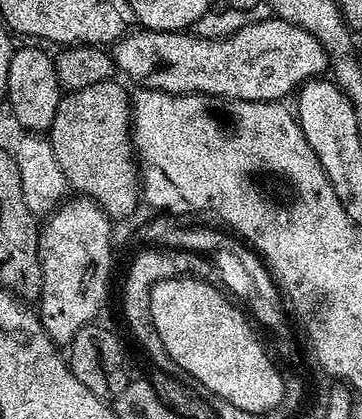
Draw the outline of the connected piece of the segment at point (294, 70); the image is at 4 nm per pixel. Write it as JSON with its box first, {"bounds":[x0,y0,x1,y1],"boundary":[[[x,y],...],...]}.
{"bounds":[111,18,331,102],"boundary":[[[268,18],[263,21],[257,21],[254,24],[243,26],[237,32],[234,32],[225,39],[204,40],[188,31],[182,30],[179,32],[146,32],[144,30],[133,30],[121,37],[112,45],[111,55],[118,73],[126,72],[133,80],[138,80],[136,83],[143,88],[158,88],[160,92],[170,92],[171,94],[183,94],[184,96],[217,96],[220,100],[271,100],[274,102],[284,101],[285,95],[289,91],[292,93],[294,89],[305,83],[306,80],[311,80],[322,75],[321,72],[330,67],[331,61],[329,53],[326,52],[324,46],[316,40],[307,30],[303,30],[299,26],[287,23],[286,20],[280,18]]]}

